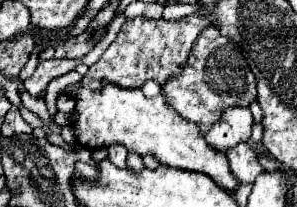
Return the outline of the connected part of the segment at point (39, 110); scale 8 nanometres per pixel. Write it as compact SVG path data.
M20 86L19 94L22 104L27 109L37 114L39 118L41 118L43 123L47 125L54 133L61 133L62 128L58 126L50 117L47 107L45 105L45 101L43 99L34 98L33 96L30 96L30 94L26 90L24 90L23 86Z

